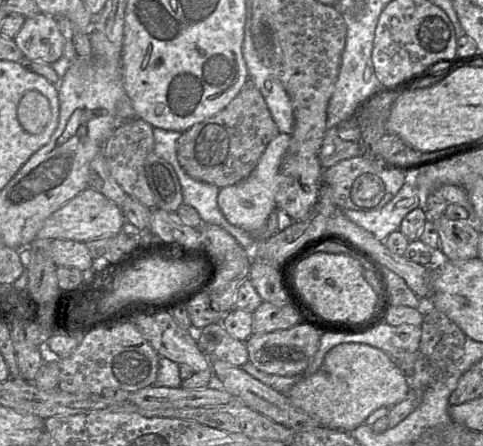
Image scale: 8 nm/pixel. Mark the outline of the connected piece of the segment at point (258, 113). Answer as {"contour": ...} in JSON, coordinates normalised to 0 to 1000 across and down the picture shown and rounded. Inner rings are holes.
{"contour":[[[513,175],[491,215],[464,244],[375,298],[366,318],[366,357],[381,383],[400,401],[462,422],[513,397],[534,368],[553,323],[576,298],[540,206],[526,182]]]}

